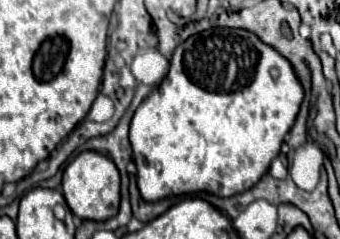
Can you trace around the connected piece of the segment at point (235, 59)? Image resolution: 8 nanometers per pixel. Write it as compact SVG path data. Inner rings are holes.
M209 29L183 41L171 55L167 77L135 111L129 131L133 161L137 165L137 187L145 201L165 197L211 193L233 197L251 189L279 155L287 131L293 127L303 87L291 63L269 45L263 45L245 29Z

